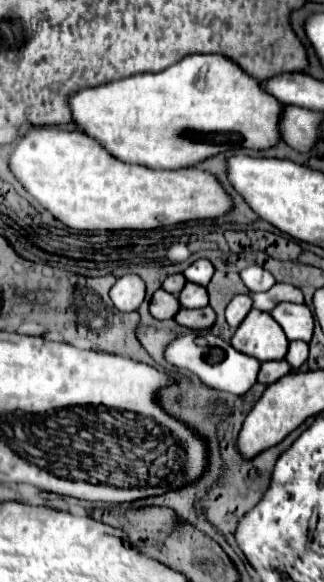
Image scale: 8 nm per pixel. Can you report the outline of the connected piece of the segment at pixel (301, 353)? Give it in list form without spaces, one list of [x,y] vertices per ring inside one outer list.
[[[292,341],[284,359],[288,361],[288,365],[292,365],[292,371],[296,371],[306,361],[306,357],[308,357],[308,343]]]

